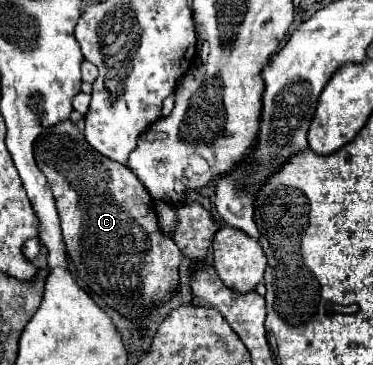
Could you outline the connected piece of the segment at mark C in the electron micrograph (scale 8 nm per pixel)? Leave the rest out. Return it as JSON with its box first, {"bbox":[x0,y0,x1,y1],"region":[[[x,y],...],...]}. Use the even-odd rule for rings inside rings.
{"bbox":[33,121,181,321],"region":[[[61,121],[45,129],[33,143],[33,149],[35,163],[47,177],[57,203],[67,253],[77,269],[77,275],[87,283],[87,287],[97,297],[101,297],[105,305],[119,311],[119,315],[123,315],[125,319],[133,321],[143,319],[143,313],[151,315],[155,307],[169,303],[173,293],[177,293],[181,287],[181,253],[177,245],[161,233],[155,203],[145,187],[139,183],[139,179],[133,175],[133,171],[125,165],[105,159],[99,151],[93,151],[93,147],[85,143],[83,133],[71,121]]]}

